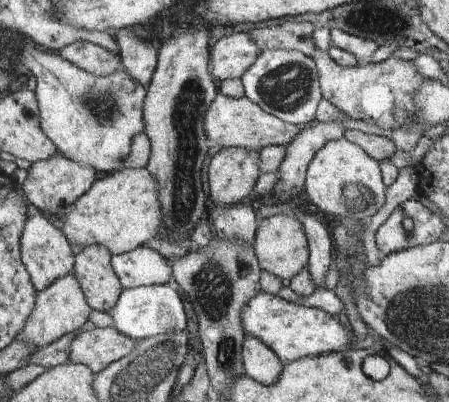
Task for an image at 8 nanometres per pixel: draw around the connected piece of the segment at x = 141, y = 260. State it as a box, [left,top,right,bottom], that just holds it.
[112,245,172,289]

